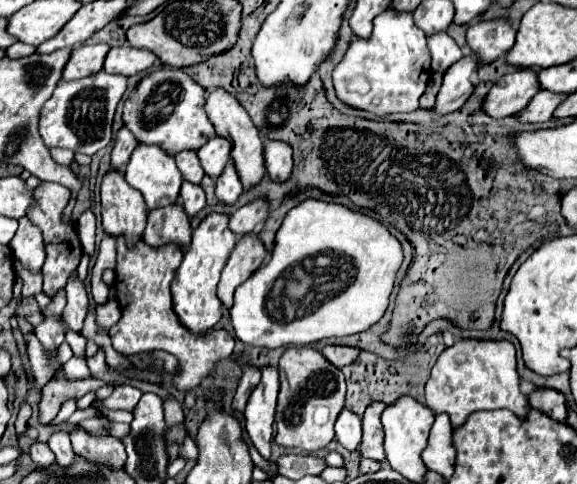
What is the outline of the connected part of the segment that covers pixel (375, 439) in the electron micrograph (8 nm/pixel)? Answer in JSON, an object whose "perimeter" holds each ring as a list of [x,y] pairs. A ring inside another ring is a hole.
{"perimeter":[[[373,402],[365,414],[363,414],[363,442],[359,446],[359,454],[363,458],[371,458],[377,462],[385,462],[385,452],[383,452],[383,424],[381,424],[381,414],[383,414],[385,404]]]}

